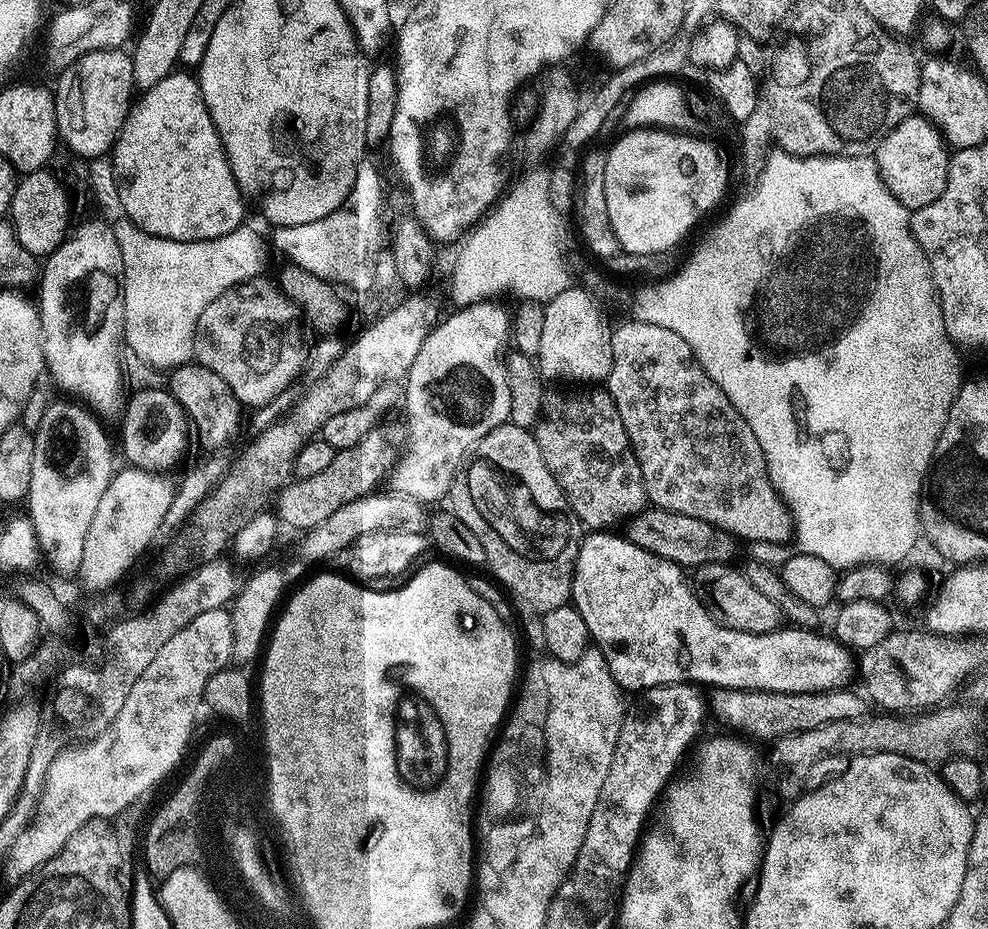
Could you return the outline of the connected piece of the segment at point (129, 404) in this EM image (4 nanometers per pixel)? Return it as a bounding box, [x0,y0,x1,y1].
[122,388,190,473]

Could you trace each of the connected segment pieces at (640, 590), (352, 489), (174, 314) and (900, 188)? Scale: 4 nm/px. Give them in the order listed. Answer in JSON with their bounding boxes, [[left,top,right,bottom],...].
[[571,530,858,694],[274,430,397,530],[112,218,269,370],[874,114,949,210]]

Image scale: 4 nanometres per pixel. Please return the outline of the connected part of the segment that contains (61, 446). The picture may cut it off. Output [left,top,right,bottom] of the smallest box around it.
[26,403,114,576]

